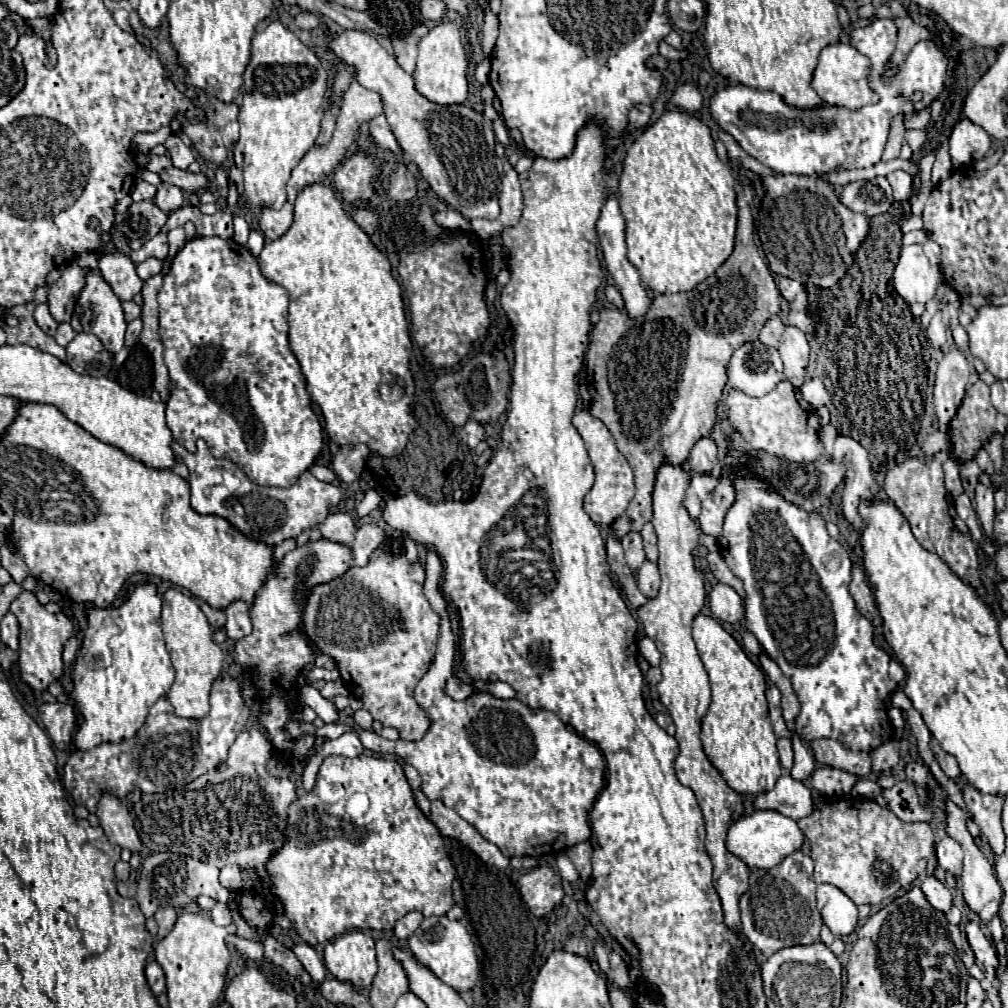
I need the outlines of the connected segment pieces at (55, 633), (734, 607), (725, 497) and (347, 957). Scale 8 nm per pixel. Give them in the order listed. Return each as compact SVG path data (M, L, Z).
M22 591L10 605L10 613L16 615L20 623L20 671L22 681L32 689L46 691L50 683L62 677L62 649L64 643L72 635L72 621L64 613L48 613L44 605L38 603L36 595L30 591Z
M724 583L714 585L708 597L710 597L710 609L720 621L738 623L744 619L742 597L730 585Z
M720 483L710 497L702 503L702 513L698 517L698 523L706 535L718 537L722 535L724 515L734 503L734 489L728 483Z
M348 931L330 939L324 947L326 969L340 981L368 991L378 971L374 939L362 931Z

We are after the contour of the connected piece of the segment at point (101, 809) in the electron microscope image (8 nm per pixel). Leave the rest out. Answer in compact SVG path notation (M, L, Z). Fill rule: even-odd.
M104 795L98 803L96 815L110 843L118 847L126 847L132 853L142 853L142 841L134 829L132 817L124 801L120 801L114 795Z

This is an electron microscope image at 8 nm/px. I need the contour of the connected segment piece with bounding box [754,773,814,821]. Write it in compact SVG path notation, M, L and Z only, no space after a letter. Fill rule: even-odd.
M784 773L776 787L768 793L760 793L754 801L756 809L774 809L794 821L812 815L814 811L814 793L792 775Z

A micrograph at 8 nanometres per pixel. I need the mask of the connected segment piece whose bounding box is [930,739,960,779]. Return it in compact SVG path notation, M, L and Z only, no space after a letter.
M932 739L932 741L930 741L930 749L934 751L934 755L936 755L936 761L940 763L942 771L944 771L948 777L956 779L956 777L960 775L960 769L958 769L958 761L954 759L954 755L950 755L950 753L942 751L942 747L938 745L938 741L936 741L936 739Z

